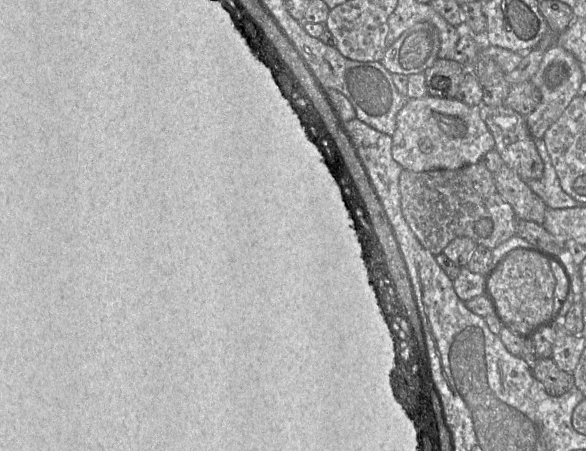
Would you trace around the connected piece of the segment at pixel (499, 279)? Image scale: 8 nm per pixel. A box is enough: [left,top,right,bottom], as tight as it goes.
[489,248,555,332]

